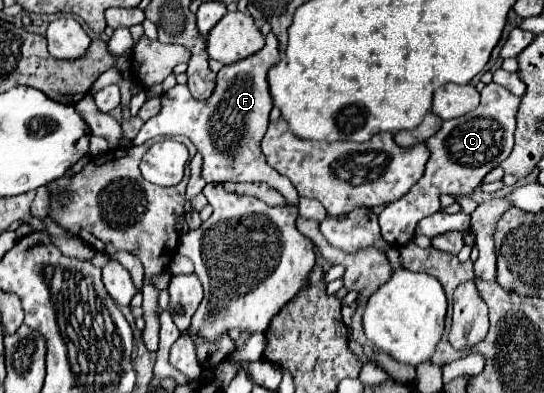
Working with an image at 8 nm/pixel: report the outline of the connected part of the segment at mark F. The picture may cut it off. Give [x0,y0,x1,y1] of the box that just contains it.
[135,33,299,205]

